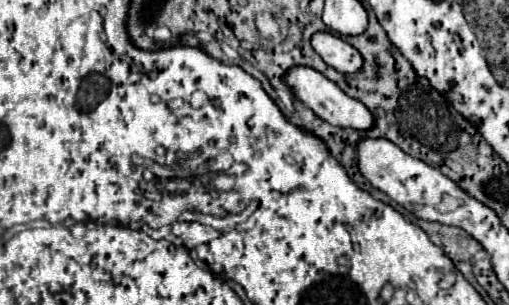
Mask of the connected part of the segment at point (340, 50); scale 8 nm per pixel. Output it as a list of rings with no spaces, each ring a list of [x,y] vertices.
[[[317,32],[311,38],[311,44],[315,52],[337,72],[343,74],[355,74],[363,68],[363,56],[359,54],[357,48],[341,40],[339,36],[331,32]]]

